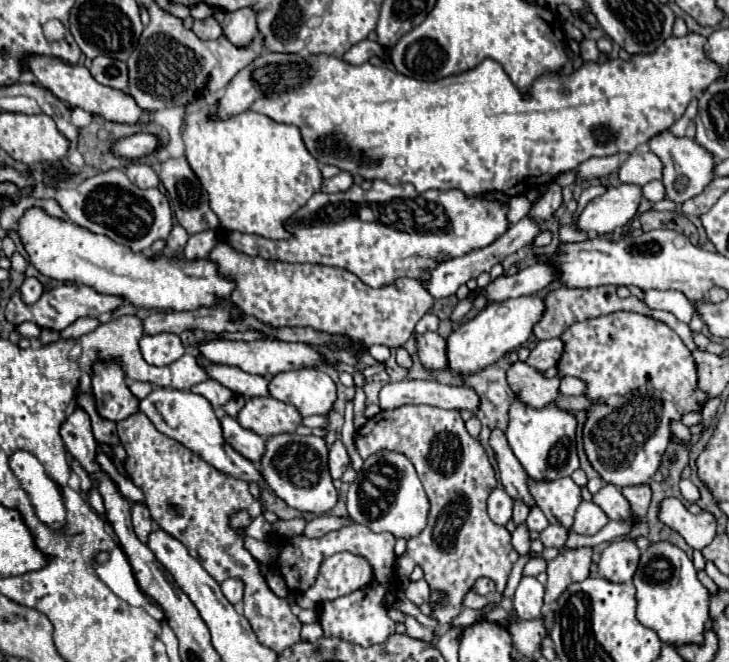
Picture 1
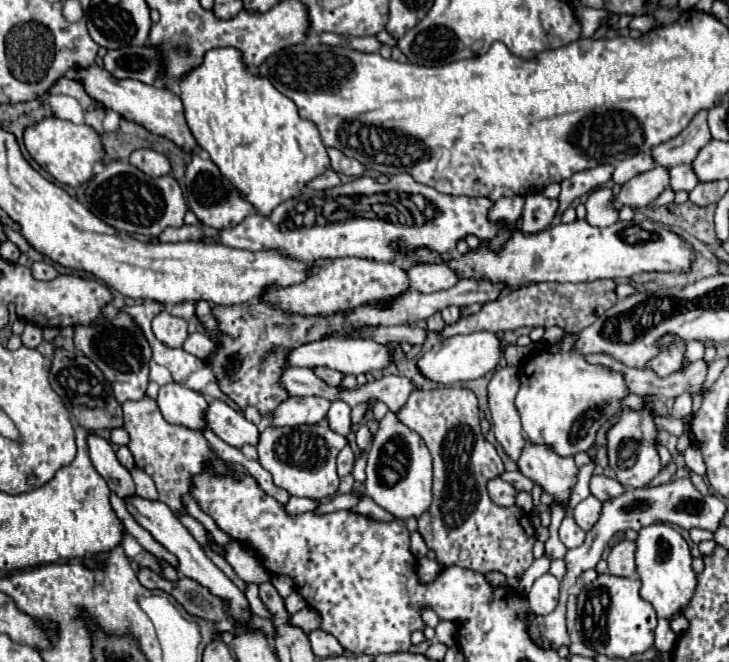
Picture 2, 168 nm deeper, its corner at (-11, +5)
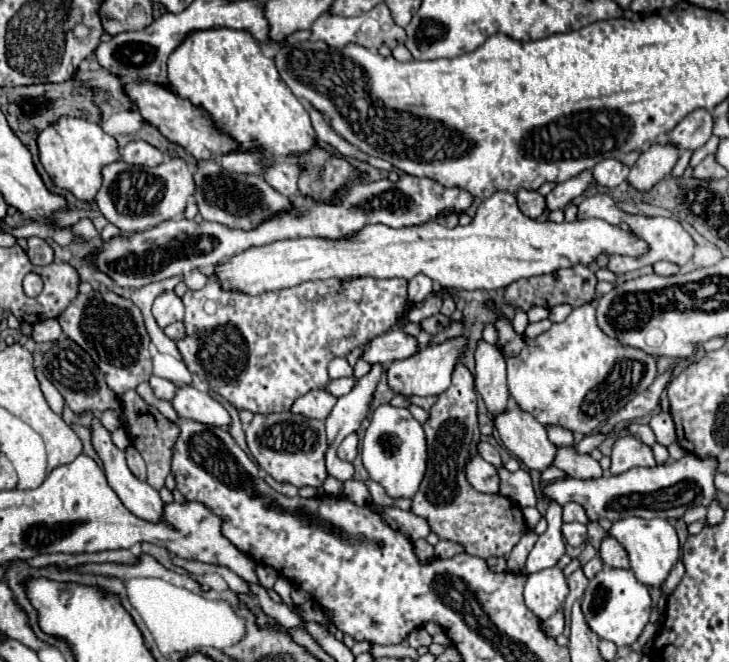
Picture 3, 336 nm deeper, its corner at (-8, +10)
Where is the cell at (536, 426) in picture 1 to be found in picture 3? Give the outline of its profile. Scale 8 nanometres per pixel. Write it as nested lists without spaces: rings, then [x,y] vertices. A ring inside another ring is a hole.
[[[596,297],[596,301],[592,301],[592,303],[588,303],[588,305],[580,305],[580,309],[574,309],[562,323],[554,323],[546,333],[542,333],[540,337],[534,337],[534,339],[528,339],[528,337],[516,333],[514,327],[512,327],[512,323],[510,323],[510,319],[508,319],[506,315],[498,315],[498,319],[496,319],[496,323],[494,323],[494,327],[496,327],[496,331],[498,331],[496,347],[504,353],[504,361],[506,361],[508,391],[510,391],[512,399],[514,399],[524,411],[528,411],[532,417],[536,417],[542,425],[550,425],[550,423],[554,423],[554,425],[560,425],[560,427],[564,427],[564,429],[570,429],[570,431],[578,431],[578,433],[582,433],[582,435],[588,435],[588,433],[592,433],[602,421],[608,421],[608,411],[610,411],[610,417],[612,417],[618,409],[622,409],[622,407],[624,407],[628,401],[632,401],[638,393],[646,391],[646,389],[652,385],[652,381],[656,379],[658,357],[646,355],[644,351],[640,351],[640,349],[632,349],[632,347],[628,347],[628,345],[620,345],[620,341],[616,341],[614,337],[608,337],[608,335],[596,325],[596,303],[598,302],[599,298]]]

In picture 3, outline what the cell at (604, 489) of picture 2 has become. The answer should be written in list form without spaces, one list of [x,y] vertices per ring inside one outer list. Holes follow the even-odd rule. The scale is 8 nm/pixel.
[[[574,445],[556,447],[556,461],[552,461],[558,469],[566,471],[570,477],[576,479],[596,479],[602,477],[602,469],[598,461],[594,461],[590,455],[576,453]]]

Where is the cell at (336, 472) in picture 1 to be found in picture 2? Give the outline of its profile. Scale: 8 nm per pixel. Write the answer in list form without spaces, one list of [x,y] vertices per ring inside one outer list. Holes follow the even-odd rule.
[[[345,446],[339,452],[339,458],[337,458],[337,474],[347,476],[353,470],[353,462],[355,462],[355,454],[353,454],[353,450],[349,446]]]

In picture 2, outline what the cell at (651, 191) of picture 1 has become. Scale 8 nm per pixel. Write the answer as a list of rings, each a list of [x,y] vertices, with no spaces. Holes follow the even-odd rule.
[[[683,164],[683,166],[671,166],[667,170],[669,170],[669,176],[671,176],[669,188],[673,192],[679,192],[679,190],[691,192],[699,184],[697,178],[695,178],[695,174],[693,174],[693,170],[691,170],[691,166],[687,166],[687,164]]]

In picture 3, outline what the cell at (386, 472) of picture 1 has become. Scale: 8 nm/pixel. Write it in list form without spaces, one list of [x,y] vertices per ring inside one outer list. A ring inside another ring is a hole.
[[[392,405],[376,407],[362,441],[362,461],[370,479],[380,483],[388,495],[412,499],[426,471],[426,439],[422,425],[408,409]]]

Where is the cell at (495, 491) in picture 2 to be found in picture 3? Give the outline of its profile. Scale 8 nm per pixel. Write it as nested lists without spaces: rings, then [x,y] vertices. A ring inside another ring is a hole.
[[[480,455],[472,457],[466,465],[468,483],[480,493],[498,493],[498,471],[494,465],[484,461]]]

